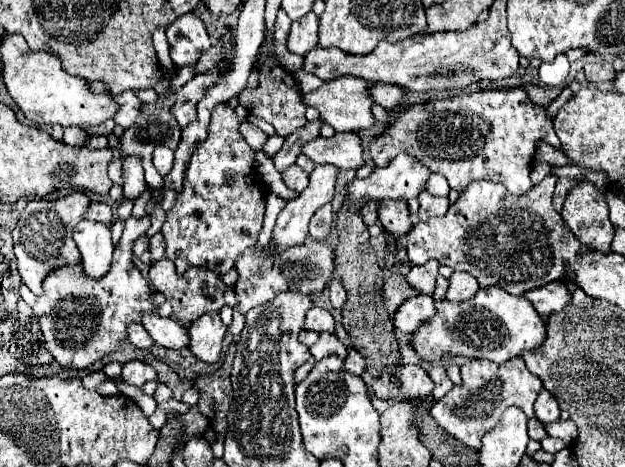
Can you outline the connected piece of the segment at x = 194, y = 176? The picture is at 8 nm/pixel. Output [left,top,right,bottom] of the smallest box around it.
[161,102,265,274]

